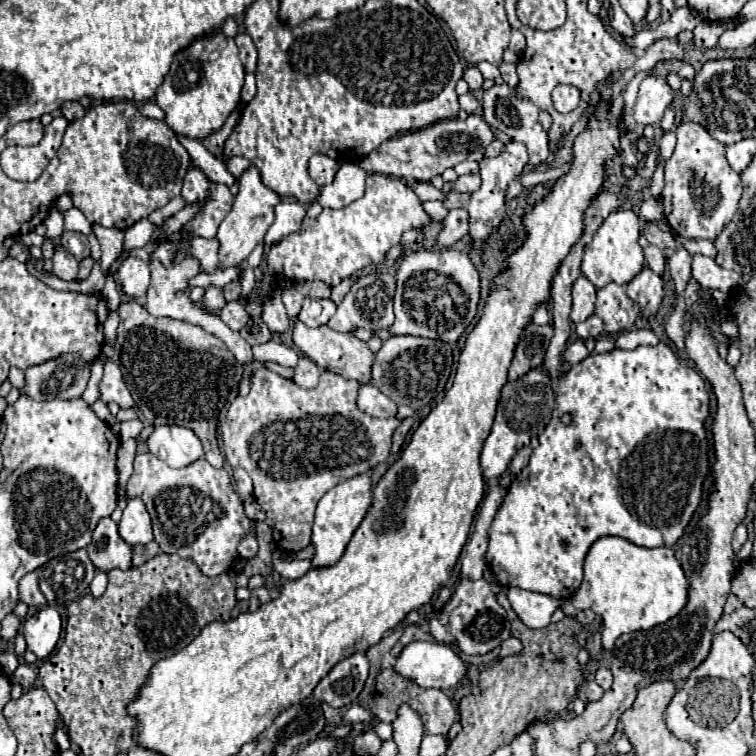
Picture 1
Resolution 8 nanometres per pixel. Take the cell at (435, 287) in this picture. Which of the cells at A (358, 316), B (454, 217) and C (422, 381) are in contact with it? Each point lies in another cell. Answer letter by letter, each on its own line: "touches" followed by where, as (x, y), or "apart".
A: touches (392, 300)
B: touches (445, 247)
C: touches (425, 337)

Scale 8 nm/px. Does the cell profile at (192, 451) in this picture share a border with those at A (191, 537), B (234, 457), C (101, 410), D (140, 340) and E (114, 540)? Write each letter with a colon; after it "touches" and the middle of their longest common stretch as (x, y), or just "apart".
A: touches (168, 464)
B: apart
C: apart
D: touches (191, 430)
E: apart

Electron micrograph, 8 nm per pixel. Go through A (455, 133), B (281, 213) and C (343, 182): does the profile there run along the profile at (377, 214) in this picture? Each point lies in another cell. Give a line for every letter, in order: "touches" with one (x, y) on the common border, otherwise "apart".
A: touches (388, 174)
B: touches (288, 234)
C: touches (353, 201)

